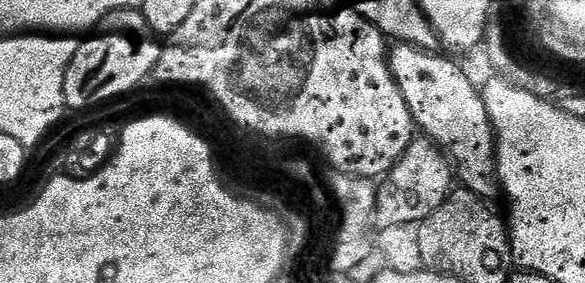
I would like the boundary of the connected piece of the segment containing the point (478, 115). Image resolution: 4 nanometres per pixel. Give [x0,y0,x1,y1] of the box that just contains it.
[389,44,496,199]

